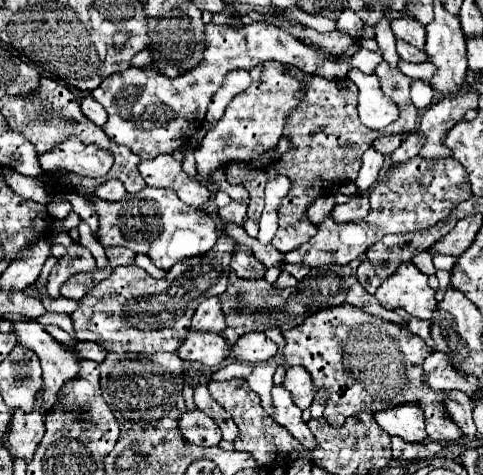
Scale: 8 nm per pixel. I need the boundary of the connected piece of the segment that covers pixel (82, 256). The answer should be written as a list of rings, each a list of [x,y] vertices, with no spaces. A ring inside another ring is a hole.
[[[71,246],[67,248],[69,252],[59,260],[59,264],[51,270],[49,274],[49,282],[45,284],[45,290],[51,298],[59,298],[59,290],[63,286],[63,282],[77,274],[77,272],[89,272],[95,270],[95,258],[91,256],[91,252],[85,246]]]

